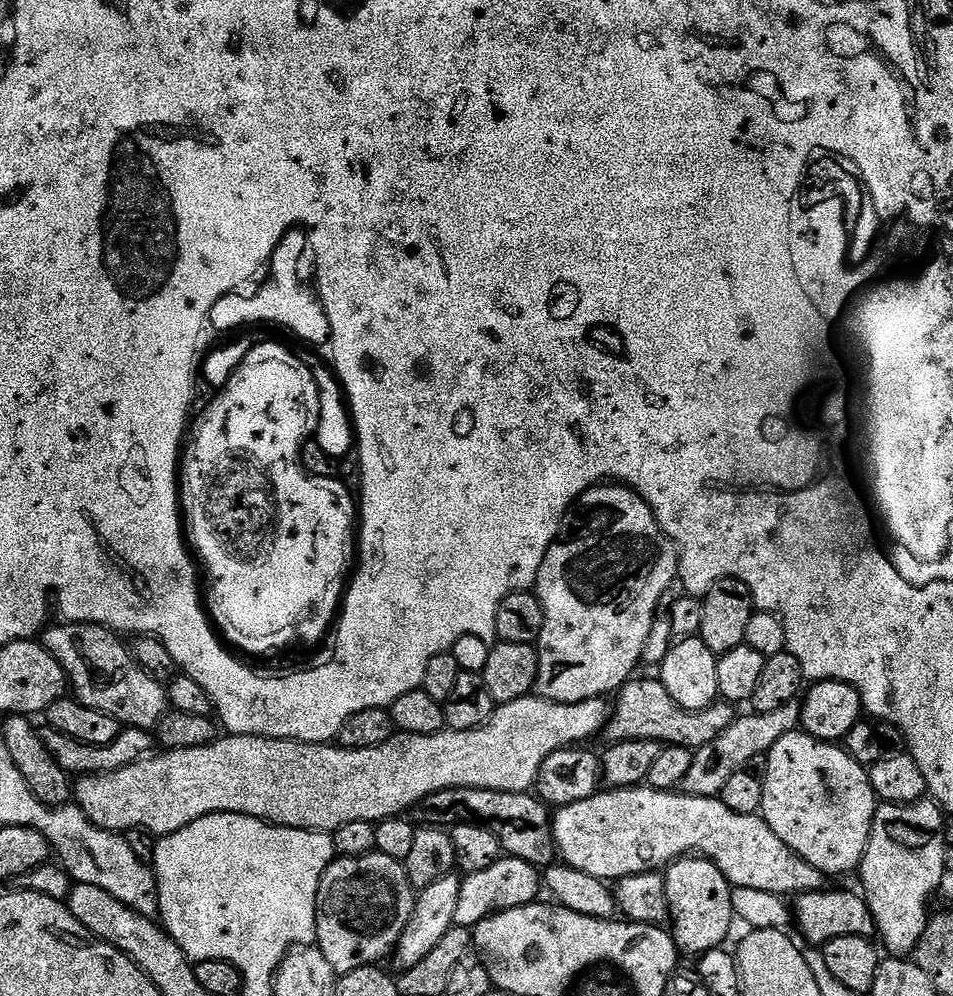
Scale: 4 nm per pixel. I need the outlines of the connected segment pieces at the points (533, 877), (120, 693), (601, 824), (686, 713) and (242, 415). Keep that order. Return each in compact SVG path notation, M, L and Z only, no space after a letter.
M502 858L498 862L494 862L494 866L490 866L490 870L481 870L478 874L470 874L463 877L462 890L458 893L458 907L454 913L454 925L458 928L475 929L476 925L481 924L487 916L505 912L518 906L537 903L539 896L536 895L539 892L542 892L542 872L537 865L525 860Z
M59 623L43 629L42 643L68 675L75 699L94 710L102 710L102 714L110 714L122 726L155 729L169 711L168 693L165 685L134 659L129 645L123 644L112 629L100 624Z
M651 786L601 790L582 802L556 808L552 816L552 837L559 859L569 868L590 874L605 882L619 882L627 876L667 869L669 864L693 854L714 862L733 888L766 890L775 896L795 897L805 892L819 892L825 887L826 877L810 866L770 826L763 815L734 814L715 796L686 796L680 790L665 790Z
M633 678L629 680L620 689L615 700L614 711L608 717L608 726L606 729L606 736L609 736L609 741L612 742L619 742L621 740L653 740L655 744L661 746L691 748L695 750L706 746L710 742L714 742L724 730L730 730L730 726L738 715L737 709L727 702L717 702L697 712L686 710L682 706L678 706L678 702L674 702L674 698L670 698L670 693L666 691L666 686L658 678L652 678L652 680Z
M260 348L257 352L252 352L252 356L248 356L248 364L237 366L234 370L234 374L236 380L230 380L228 392L224 392L224 396L220 396L220 400L216 400L216 404L212 404L212 408L208 408L209 415L203 417L195 425L196 437L193 438L192 445L187 445L187 447L183 449L184 453L190 457L190 466L186 470L186 475L178 481L178 495L180 497L181 505L186 509L187 523L188 520L192 523L192 532L190 528L191 543L194 545L194 548L194 543L196 543L196 548L200 551L200 556L204 559L205 566L208 567L208 576L212 579L212 585L210 585L209 588L206 588L206 611L210 617L211 623L215 625L219 635L223 637L233 649L241 648L242 651L249 652L252 656L264 656L267 652L280 652L283 648L290 647L291 644L316 644L327 634L327 632L329 635L330 629L337 619L338 609L341 607L342 597L346 592L346 581L350 576L350 571L348 572L348 559L350 559L351 556L353 559L354 556L354 537L358 532L358 504L354 499L353 493L352 496L348 493L348 488L343 484L343 482L345 483L343 479L340 479L340 481L331 480L328 476L311 476L311 474L304 469L303 462L300 461L300 455L304 452L304 443L306 443L308 439L309 443L309 441L317 435L320 426L320 388L318 386L313 386L312 376L308 376L308 372L304 372L304 368L300 368L300 364L296 364L296 360L292 360L292 356L288 356L288 352L280 352L280 348Z

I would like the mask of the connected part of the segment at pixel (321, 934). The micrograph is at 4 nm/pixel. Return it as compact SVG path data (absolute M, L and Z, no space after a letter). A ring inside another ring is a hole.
M378 851L365 856L340 856L322 874L320 889L316 895L316 941L315 947L330 962L338 974L353 972L359 968L379 965L393 955L396 943L402 938L410 918L416 912L417 889L412 887L408 871L401 861Z

